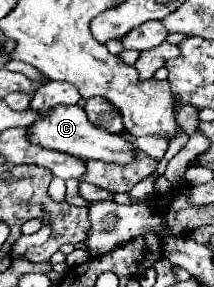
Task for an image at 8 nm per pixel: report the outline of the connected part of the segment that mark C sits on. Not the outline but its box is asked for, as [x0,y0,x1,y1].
[26,105,138,165]

